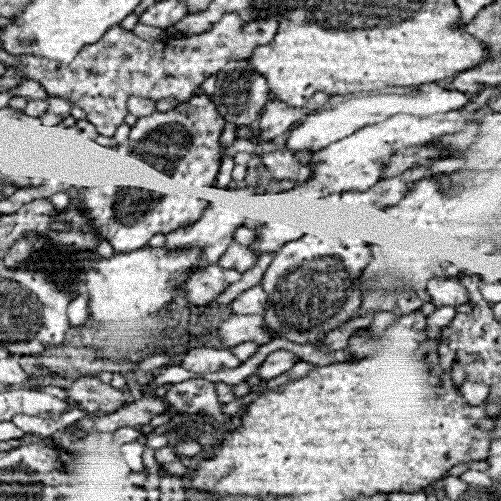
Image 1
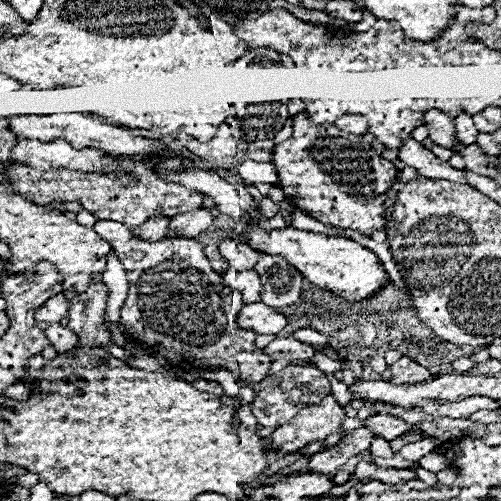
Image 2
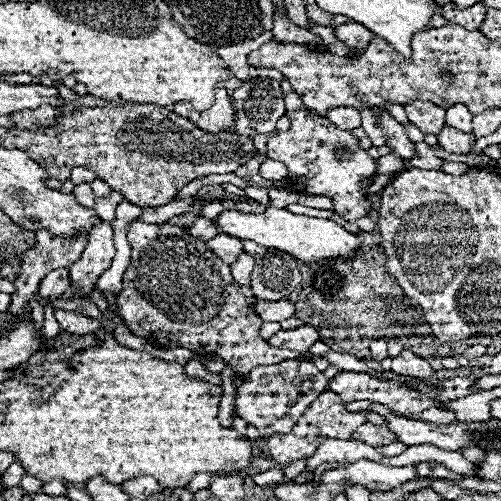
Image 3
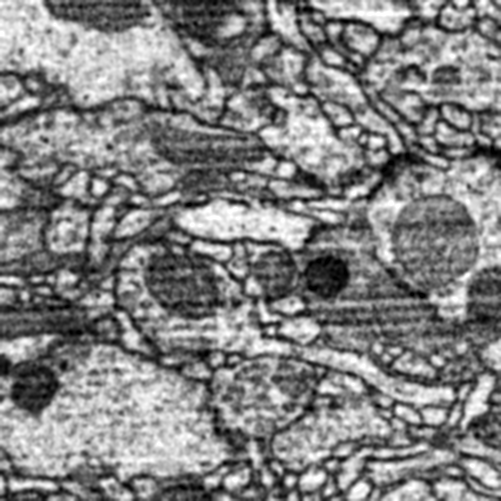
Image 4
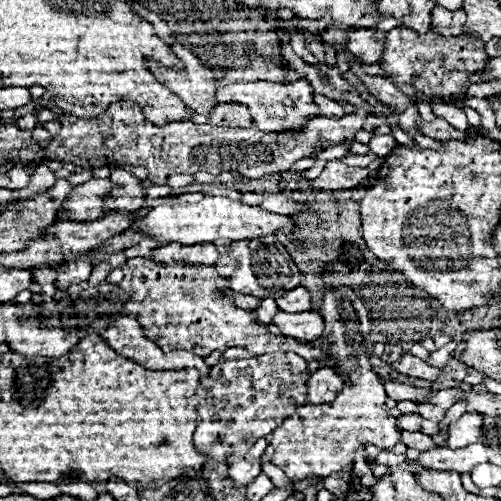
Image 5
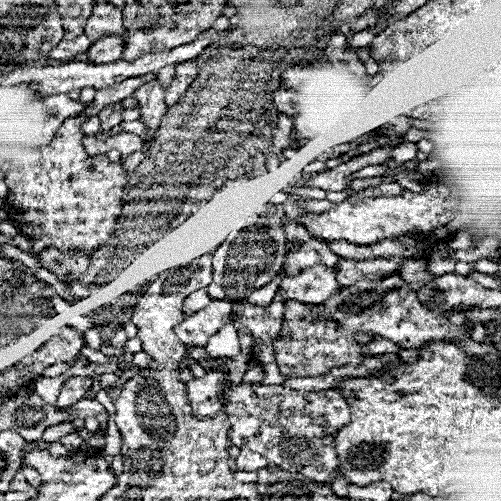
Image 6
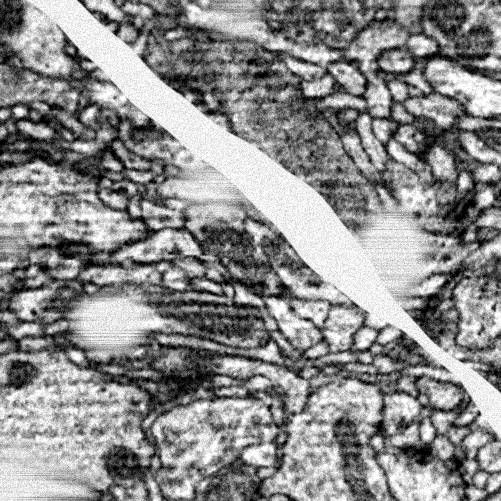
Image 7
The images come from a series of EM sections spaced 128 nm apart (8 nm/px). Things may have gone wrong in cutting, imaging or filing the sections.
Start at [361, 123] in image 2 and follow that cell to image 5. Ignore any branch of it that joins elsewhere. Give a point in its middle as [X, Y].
[332, 109]

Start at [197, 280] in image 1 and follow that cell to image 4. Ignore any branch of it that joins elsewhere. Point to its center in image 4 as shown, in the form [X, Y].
[272, 274]

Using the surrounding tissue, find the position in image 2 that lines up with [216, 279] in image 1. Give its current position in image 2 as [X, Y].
[281, 274]

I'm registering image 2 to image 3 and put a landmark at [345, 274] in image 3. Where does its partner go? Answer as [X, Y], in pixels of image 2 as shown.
[346, 282]

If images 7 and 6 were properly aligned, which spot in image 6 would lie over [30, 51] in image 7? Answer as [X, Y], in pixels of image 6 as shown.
[439, 20]

